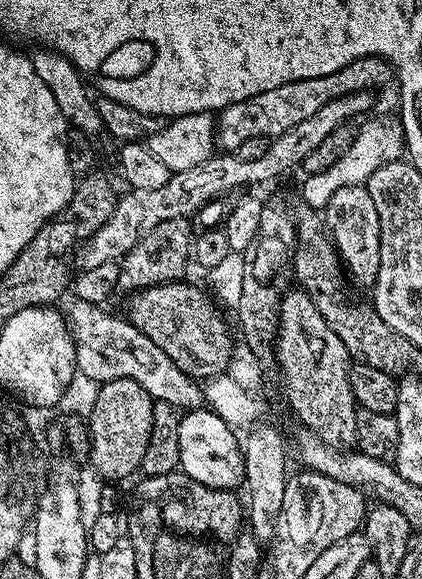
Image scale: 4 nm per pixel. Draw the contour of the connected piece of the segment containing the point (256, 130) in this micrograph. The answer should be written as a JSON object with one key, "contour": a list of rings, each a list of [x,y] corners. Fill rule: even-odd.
{"contour":[[[366,57],[346,65],[346,69],[338,69],[338,73],[330,73],[326,77],[294,81],[282,85],[278,89],[270,89],[266,93],[258,93],[258,97],[250,97],[246,101],[238,101],[234,105],[219,112],[218,122],[215,124],[215,142],[219,150],[232,153],[250,137],[266,137],[272,139],[294,129],[307,118],[312,118],[318,109],[322,109],[327,102],[344,98],[350,94],[364,92],[376,93],[379,87],[393,82],[394,72],[391,65],[378,57]]]}

